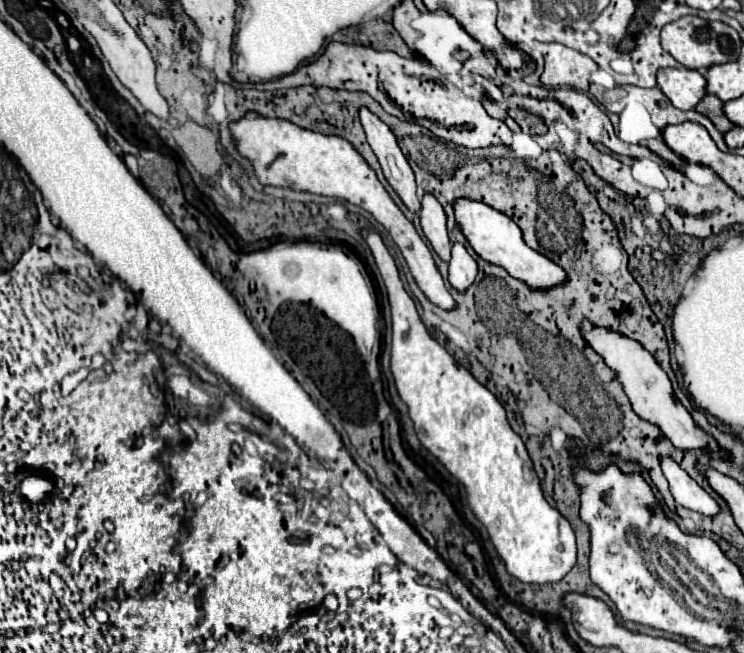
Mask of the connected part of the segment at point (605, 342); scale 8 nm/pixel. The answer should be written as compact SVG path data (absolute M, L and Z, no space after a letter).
M586 319L580 323L580 333L582 333L584 341L616 373L616 379L624 387L624 393L628 395L628 399L632 403L632 409L636 411L638 417L642 417L644 421L650 421L650 423L658 425L662 429L662 433L674 443L674 447L680 447L680 449L698 449L698 447L704 447L704 449L708 449L710 457L718 457L718 459L726 457L726 453L714 443L714 439L710 435L706 435L704 431L700 431L694 425L690 413L674 397L674 391L672 391L668 375L662 371L662 367L654 361L654 357L638 341L622 335L620 331L612 331L608 327L592 325Z

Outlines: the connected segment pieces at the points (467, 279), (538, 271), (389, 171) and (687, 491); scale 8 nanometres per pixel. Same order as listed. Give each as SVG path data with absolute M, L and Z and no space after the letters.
M456 243L452 247L452 259L450 259L450 285L458 291L458 293L464 293L476 279L476 271L478 271L478 265L476 261L470 257L470 253L466 251L464 245Z
M460 197L452 203L454 207L454 217L456 217L456 225L460 227L460 231L464 233L466 241L470 243L470 247L488 263L500 265L504 267L512 277L526 281L532 289L536 287L552 287L564 281L566 273L552 263L550 259L546 259L544 255L540 255L538 251L530 249L524 239L522 239L522 231L520 227L502 211L496 211L494 207L468 199L468 197Z
M366 107L360 109L360 121L366 131L368 143L378 157L386 181L392 185L392 189L398 193L402 203L412 211L420 211L420 201L416 197L416 183L414 183L414 171L408 165L408 159L398 147L396 137L384 125L374 113L370 113Z
M662 459L662 471L670 483L670 493L678 505L704 515L718 513L718 503L702 487L698 487L698 483L690 479L686 471L682 471L672 459Z

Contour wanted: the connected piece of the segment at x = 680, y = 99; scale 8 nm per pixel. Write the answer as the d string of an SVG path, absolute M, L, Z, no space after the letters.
M686 67L658 69L656 83L678 109L694 109L696 103L706 95L704 77L698 71Z

